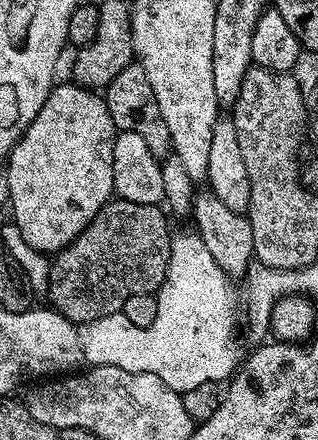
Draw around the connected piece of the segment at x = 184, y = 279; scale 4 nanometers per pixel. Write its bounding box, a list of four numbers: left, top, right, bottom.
[151,239,239,393]

